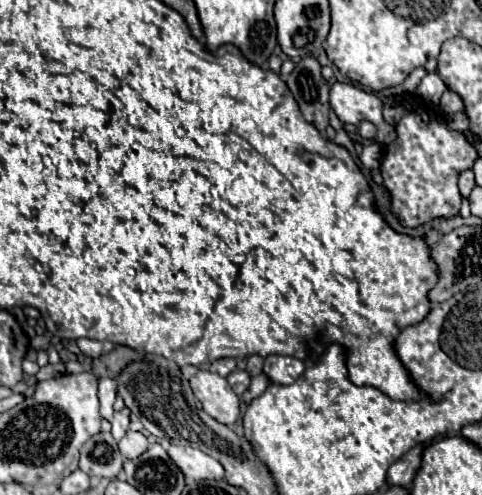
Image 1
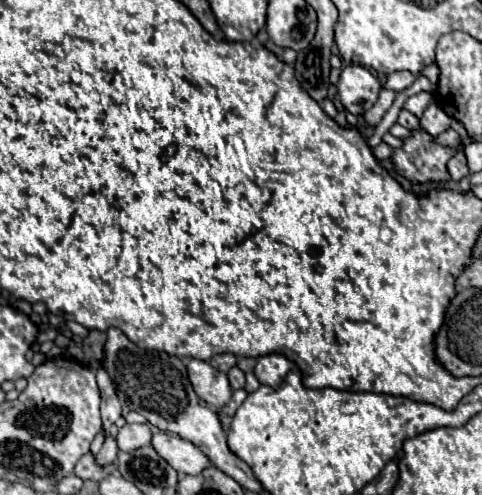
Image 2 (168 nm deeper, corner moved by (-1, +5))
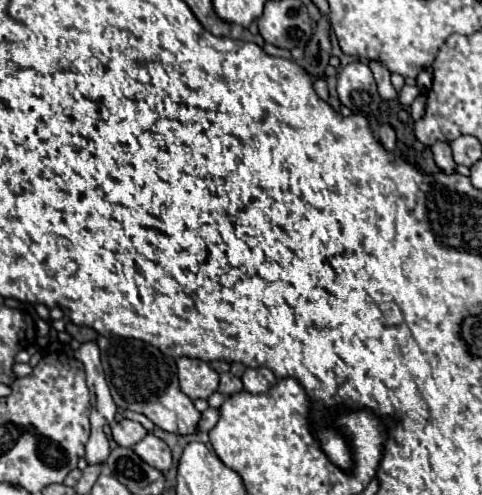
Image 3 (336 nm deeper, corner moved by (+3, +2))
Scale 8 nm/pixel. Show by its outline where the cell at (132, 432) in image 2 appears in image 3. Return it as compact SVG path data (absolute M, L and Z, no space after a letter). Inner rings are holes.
M122 419L112 427L112 437L120 447L134 447L148 431L138 423L130 419Z

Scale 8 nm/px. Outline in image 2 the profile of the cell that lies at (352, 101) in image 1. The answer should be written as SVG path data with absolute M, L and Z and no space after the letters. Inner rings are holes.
M346 66L340 74L336 88L344 108L350 114L360 116L364 114L364 110L374 106L382 86L378 78L364 66Z

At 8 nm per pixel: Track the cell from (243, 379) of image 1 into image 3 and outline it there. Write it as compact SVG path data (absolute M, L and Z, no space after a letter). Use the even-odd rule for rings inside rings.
M220 373L220 387L218 387L218 391L222 395L238 393L238 391L242 391L242 381L238 377L234 377L232 373Z

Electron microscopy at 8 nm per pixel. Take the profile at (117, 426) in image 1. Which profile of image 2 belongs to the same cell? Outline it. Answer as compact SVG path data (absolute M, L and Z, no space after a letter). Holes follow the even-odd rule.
M118 426L110 428L110 436L106 438L102 450L98 452L100 462L114 462L114 458L118 456L118 444L116 444L116 434L118 434Z

